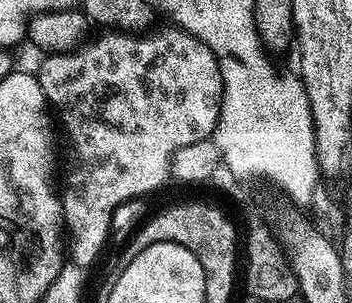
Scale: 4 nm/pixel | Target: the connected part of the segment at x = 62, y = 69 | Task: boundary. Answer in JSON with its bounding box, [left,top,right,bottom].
[36,28,222,268]

